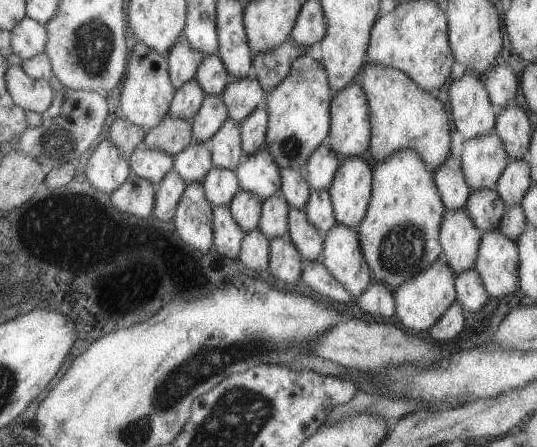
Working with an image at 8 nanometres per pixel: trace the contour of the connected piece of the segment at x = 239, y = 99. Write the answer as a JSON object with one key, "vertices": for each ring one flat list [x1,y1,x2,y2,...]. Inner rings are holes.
{"vertices":[[254,77,231,79,222,90,222,101,228,116,237,124,253,109,264,104,264,92]]}

